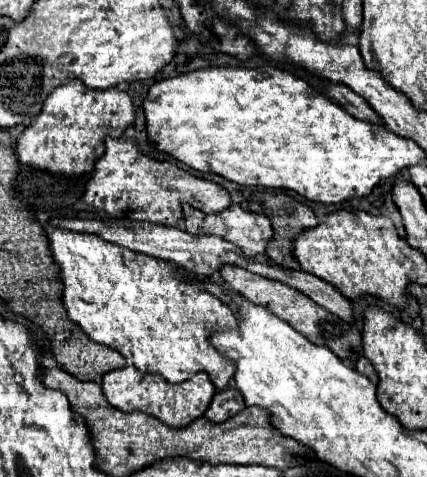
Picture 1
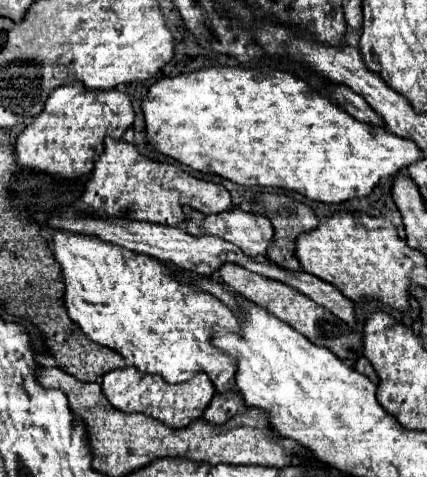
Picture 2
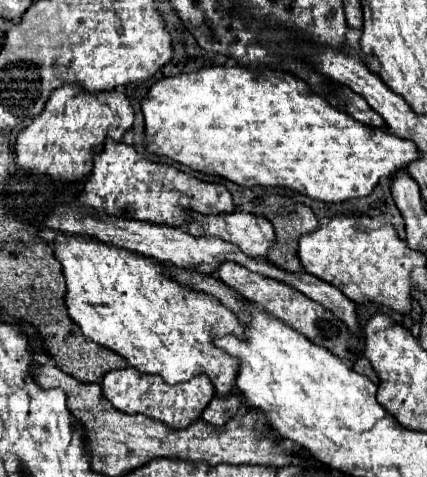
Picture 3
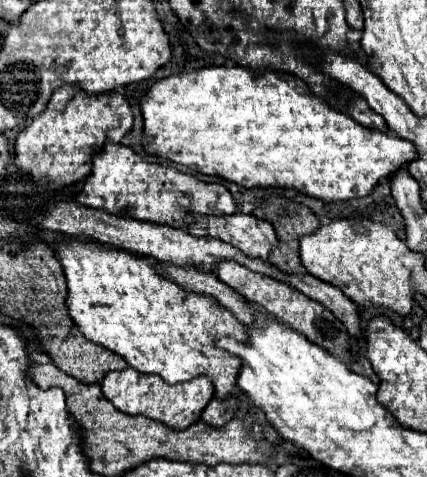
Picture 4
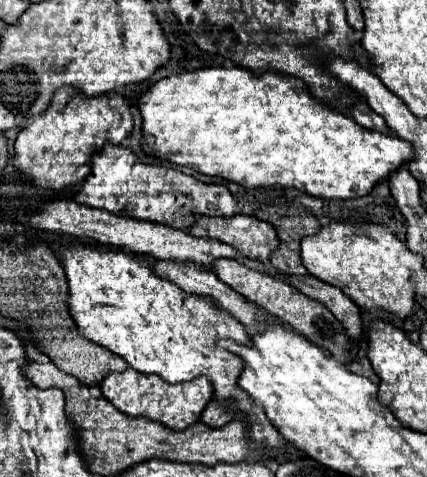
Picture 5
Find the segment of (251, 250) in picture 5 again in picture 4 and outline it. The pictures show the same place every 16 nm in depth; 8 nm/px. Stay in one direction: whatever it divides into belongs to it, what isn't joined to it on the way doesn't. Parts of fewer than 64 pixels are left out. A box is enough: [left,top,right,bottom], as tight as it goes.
[188,214,276,260]

